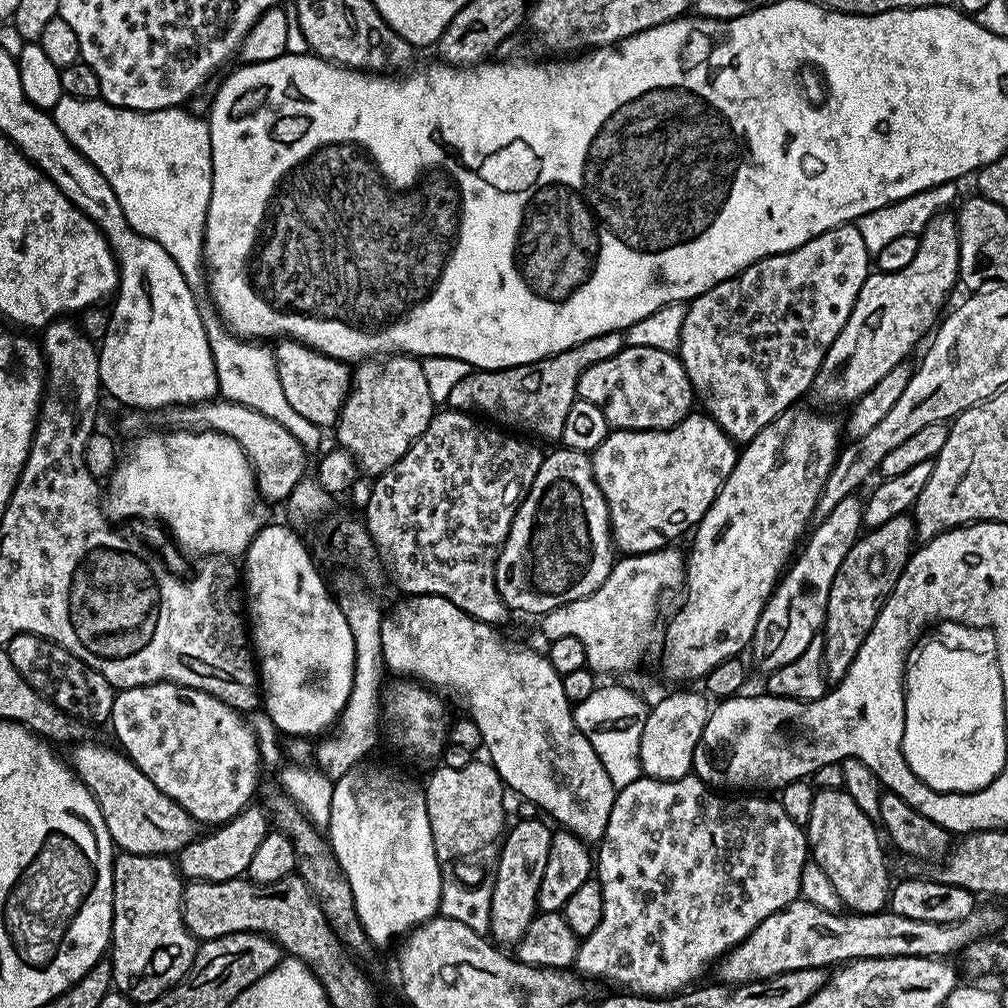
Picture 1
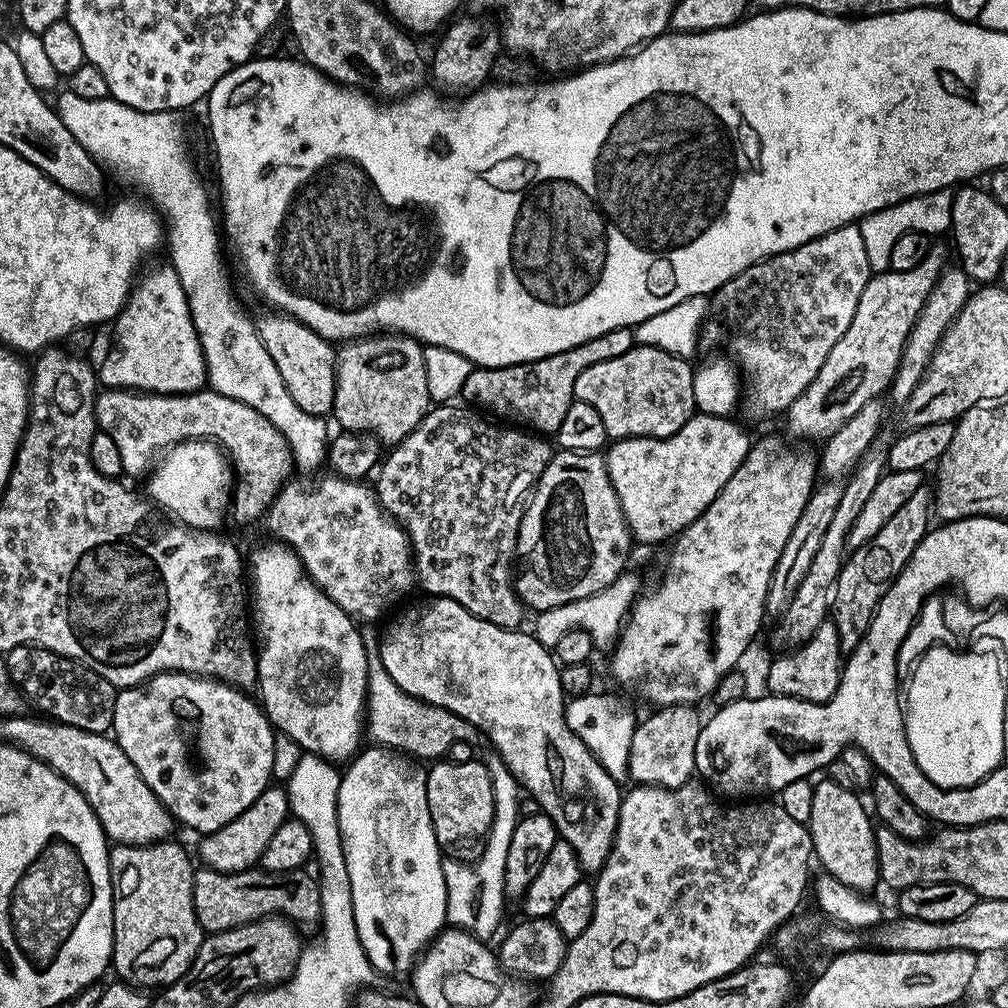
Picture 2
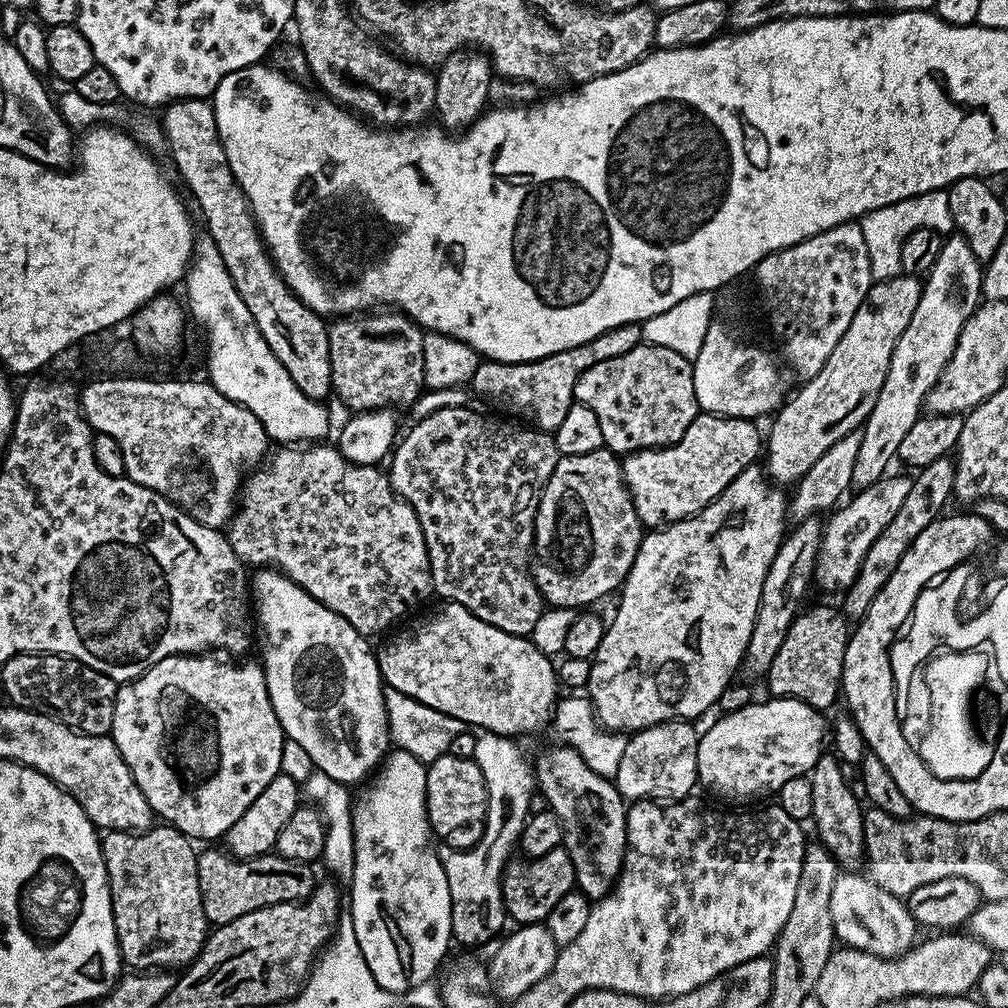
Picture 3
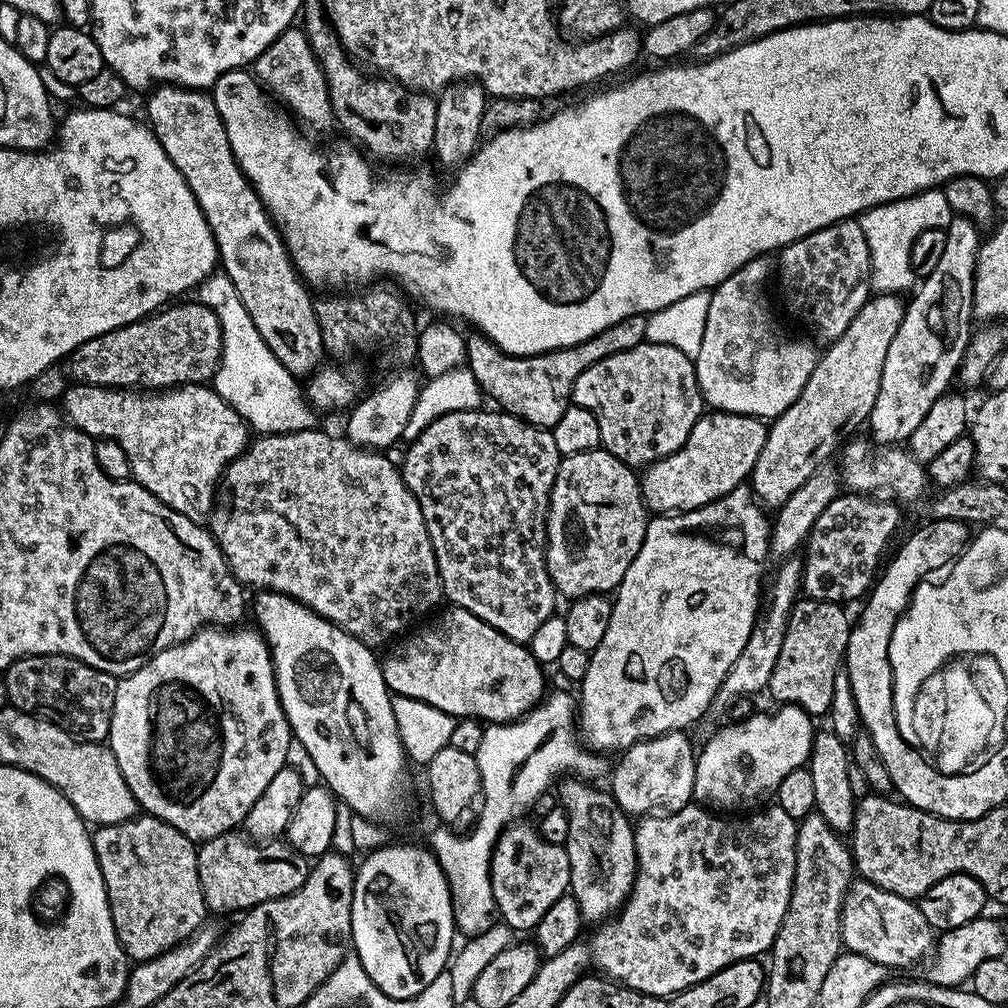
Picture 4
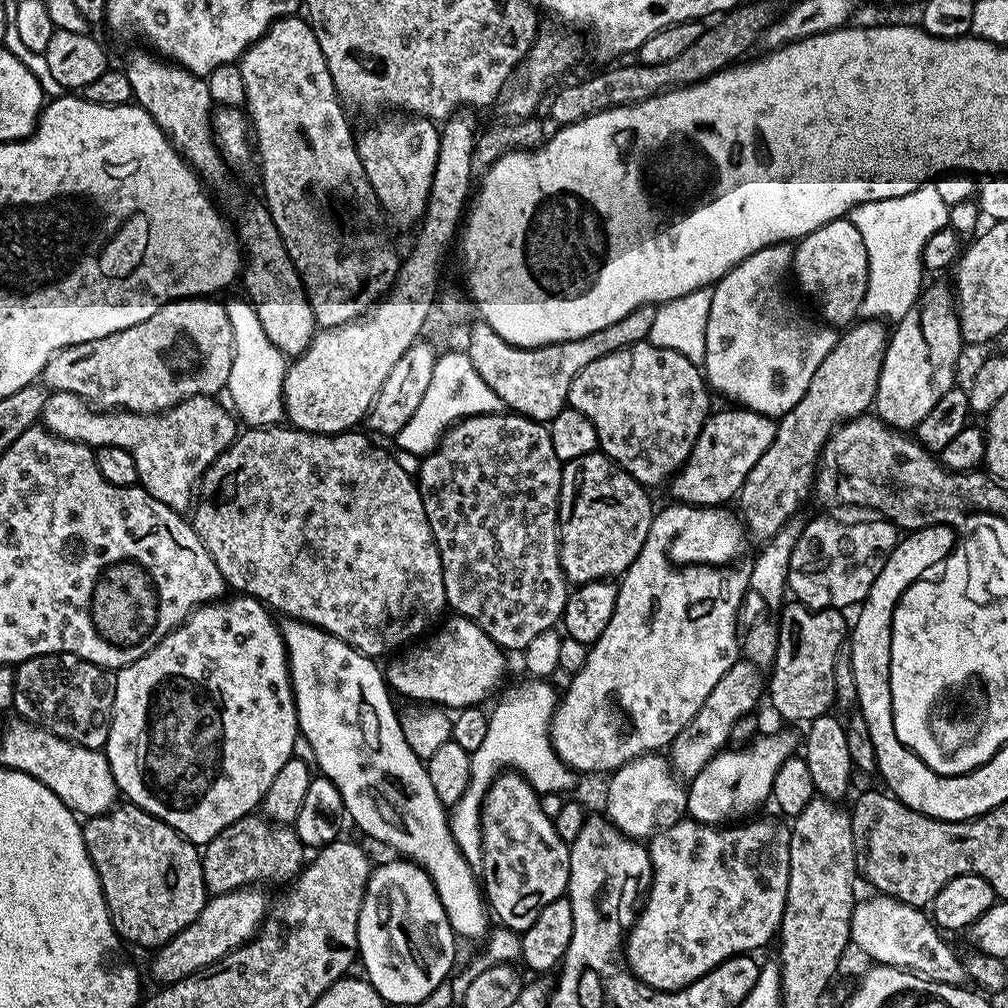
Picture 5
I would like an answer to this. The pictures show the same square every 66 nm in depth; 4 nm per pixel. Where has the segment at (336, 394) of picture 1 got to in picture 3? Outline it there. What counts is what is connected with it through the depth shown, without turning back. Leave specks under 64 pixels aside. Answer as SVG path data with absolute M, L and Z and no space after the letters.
M201 98L199 100L174 100L171 104L163 109L164 124L162 123L162 136L166 141L166 148L168 144L168 152L172 155L172 164L176 167L178 175L184 179L186 187L192 191L192 196L196 199L196 204L200 207L200 212L204 215L204 224L207 235L212 237L214 246L218 246L218 254L222 254L222 262L226 262L226 270L230 270L230 278L234 278L234 286L238 290L238 294L242 294L242 302L246 302L246 306L250 310L250 314L254 314L254 322L258 326L258 330L262 334L262 338L266 338L266 346L270 346L270 350L274 350L274 358L278 358L278 362L282 362L282 366L286 366L286 374L290 374L290 378L294 382L294 386L298 386L298 390L302 394L311 398L311 400L323 401L324 395L329 395L332 392L332 371L330 370L330 342L328 341L328 324L325 317L320 316L314 310L310 310L301 302L298 297L293 294L287 286L285 286L283 279L276 270L276 265L270 259L267 248L264 247L259 231L256 227L256 219L252 217L252 210L248 206L248 200L244 196L244 192L238 186L238 182L234 178L234 174L230 170L230 166L226 162L226 150L220 141L220 135L216 129L216 119L214 118L214 110L211 103L207 99Z

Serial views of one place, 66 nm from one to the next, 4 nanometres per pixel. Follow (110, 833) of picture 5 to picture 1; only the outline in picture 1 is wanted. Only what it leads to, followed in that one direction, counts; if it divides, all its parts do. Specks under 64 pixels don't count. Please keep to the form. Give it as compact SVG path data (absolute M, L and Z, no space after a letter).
M120 852L112 861L112 939L110 941L110 959L112 962L112 982L115 991L128 997L136 1006L147 1006L154 1002L166 990L170 990L185 974L190 970L190 966L196 957L198 941L193 936L191 930L186 926L184 915L182 914L182 898L184 897L185 877L180 875L177 861L171 855L167 856L147 856L146 854L134 854L133 852Z

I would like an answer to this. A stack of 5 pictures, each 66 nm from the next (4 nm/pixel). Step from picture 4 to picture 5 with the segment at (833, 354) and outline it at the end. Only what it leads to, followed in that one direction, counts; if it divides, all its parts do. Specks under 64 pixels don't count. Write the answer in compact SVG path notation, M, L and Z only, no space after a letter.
M876 318L861 319L847 330L841 331L834 350L830 350L822 366L814 370L814 378L810 378L810 386L806 386L806 394L802 394L800 401L786 415L779 417L770 450L766 450L766 454L762 454L758 462L754 462L754 470L750 470L738 493L738 501L740 500L738 512L753 541L769 541L782 530L782 526L785 526L789 519L801 511L800 503L807 498L808 492L810 496L810 489L814 484L820 453L823 452L833 432L846 421L865 415L873 407L889 335L889 329Z

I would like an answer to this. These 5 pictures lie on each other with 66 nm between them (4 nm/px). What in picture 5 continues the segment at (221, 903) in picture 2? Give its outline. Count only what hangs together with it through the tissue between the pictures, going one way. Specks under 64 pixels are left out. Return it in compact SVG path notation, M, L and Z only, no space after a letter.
M249 814L203 845L200 861L204 887L209 893L239 892L249 886L264 886L260 884L271 880L291 881L299 876L306 863L306 849L295 827L274 824L263 814Z

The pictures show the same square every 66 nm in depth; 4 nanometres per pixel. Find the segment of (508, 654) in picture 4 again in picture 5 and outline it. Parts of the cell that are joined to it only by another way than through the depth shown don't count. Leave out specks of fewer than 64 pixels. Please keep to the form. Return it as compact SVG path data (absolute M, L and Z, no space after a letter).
M457 615L451 619L445 619L427 638L405 647L392 658L397 660L387 661L386 679L393 693L401 692L412 700L433 700L433 705L448 710L485 703L488 691L504 676L505 653L473 620Z

